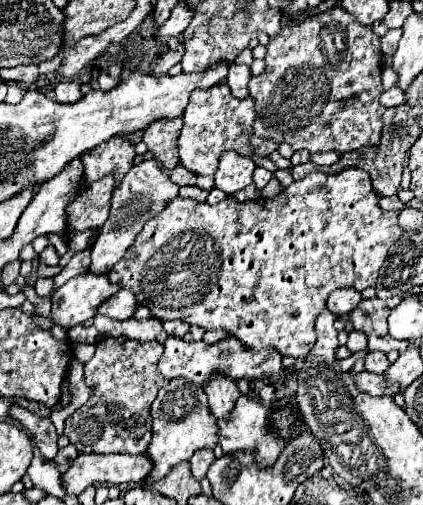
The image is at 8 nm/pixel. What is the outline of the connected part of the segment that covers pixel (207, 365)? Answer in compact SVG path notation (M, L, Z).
M168 336L164 344L164 354L158 362L158 368L166 380L174 378L184 378L188 382L204 386L214 374L224 374L232 380L248 380L248 382L260 382L260 380L270 380L282 372L282 354L274 348L264 348L264 350L252 350L244 348L240 340L234 336L226 336L224 340L216 344L204 344L204 342L184 342L180 338Z

